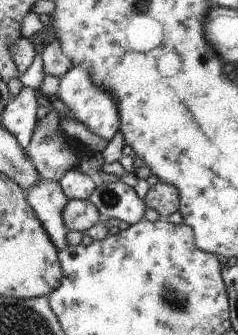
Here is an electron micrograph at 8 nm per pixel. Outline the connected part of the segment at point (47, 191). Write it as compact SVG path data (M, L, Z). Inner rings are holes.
M41 178L41 182L33 185L26 193L28 202L35 209L56 248L61 251L70 246L66 241L69 228L63 219L69 198L62 192L59 181Z

